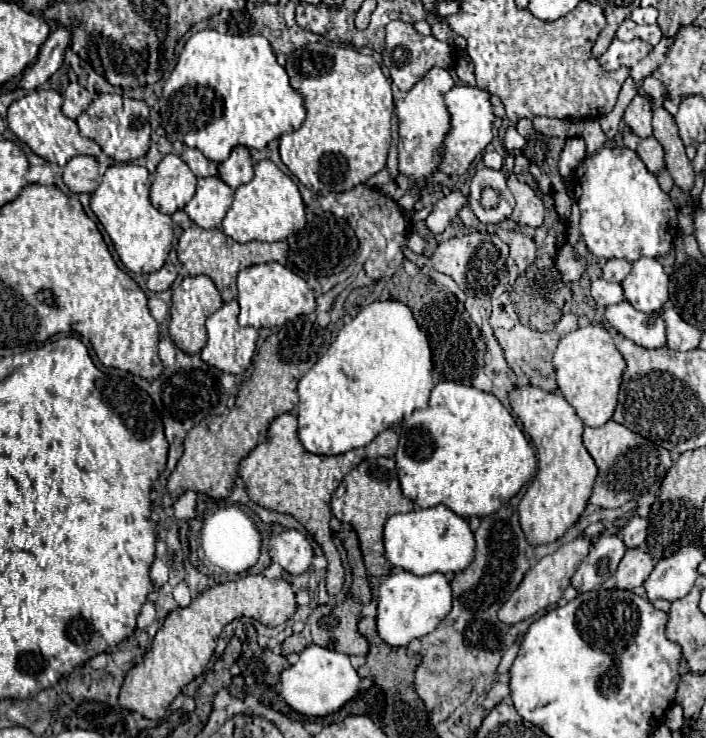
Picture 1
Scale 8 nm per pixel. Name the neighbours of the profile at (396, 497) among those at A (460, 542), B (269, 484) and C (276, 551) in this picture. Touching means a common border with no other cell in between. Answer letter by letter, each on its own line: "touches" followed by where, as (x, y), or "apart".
A: touches (383, 530)
B: touches (339, 484)
C: apart

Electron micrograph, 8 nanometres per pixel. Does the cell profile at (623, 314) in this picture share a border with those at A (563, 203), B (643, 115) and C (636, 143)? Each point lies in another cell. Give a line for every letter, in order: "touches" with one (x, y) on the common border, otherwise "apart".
A: apart
B: apart
C: apart

